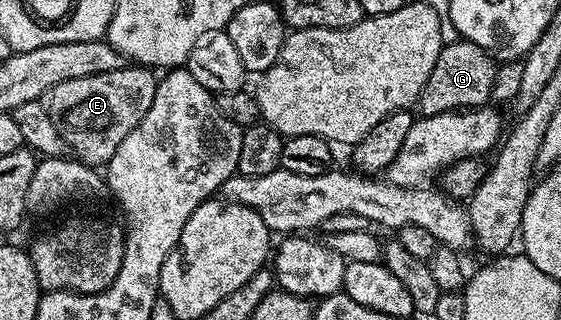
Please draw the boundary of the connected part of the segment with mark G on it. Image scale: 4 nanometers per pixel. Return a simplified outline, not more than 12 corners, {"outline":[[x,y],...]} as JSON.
{"outline":[[465,40],[443,45],[423,115],[490,102],[498,66]]}

